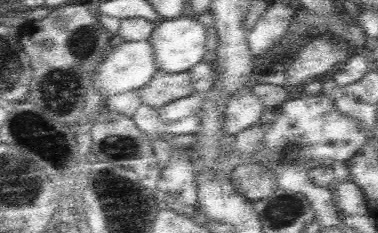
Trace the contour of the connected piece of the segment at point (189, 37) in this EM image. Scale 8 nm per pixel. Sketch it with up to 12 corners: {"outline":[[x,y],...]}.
{"outline":[[194,16],[160,20],[148,38],[156,70],[186,74],[206,54]]}

